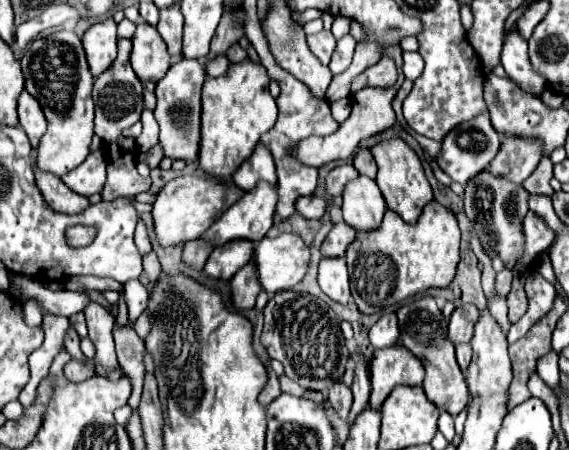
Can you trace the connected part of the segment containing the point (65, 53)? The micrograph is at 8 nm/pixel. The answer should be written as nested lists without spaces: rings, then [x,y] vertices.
[[[59,30],[31,42],[21,58],[25,90],[37,98],[47,118],[47,132],[37,148],[37,166],[63,176],[77,168],[89,154],[93,138],[93,76],[85,60],[81,38],[71,30]]]

